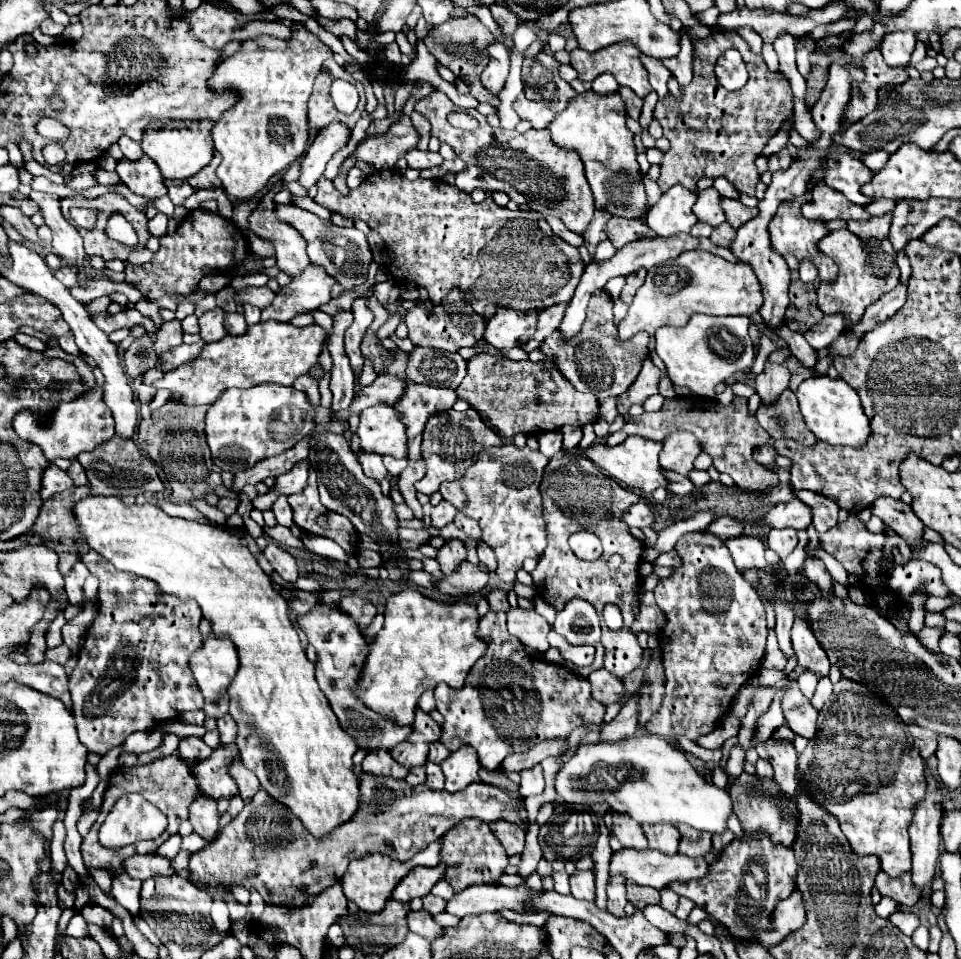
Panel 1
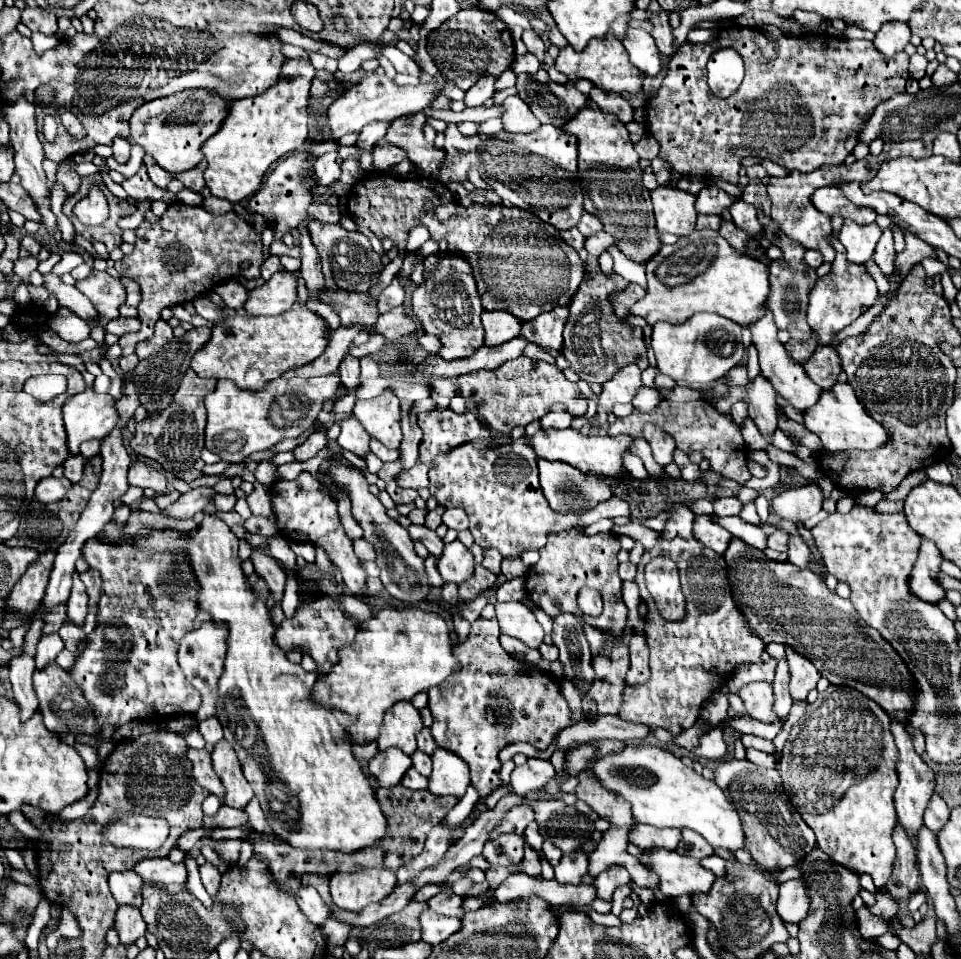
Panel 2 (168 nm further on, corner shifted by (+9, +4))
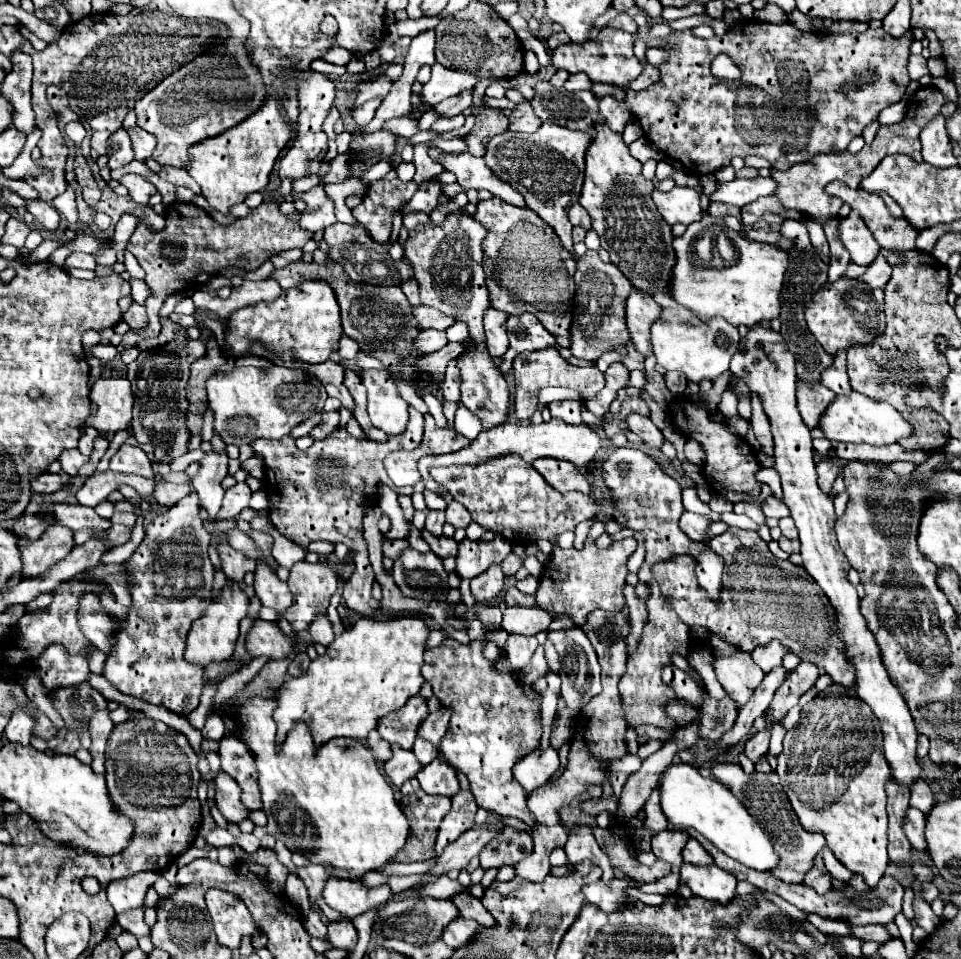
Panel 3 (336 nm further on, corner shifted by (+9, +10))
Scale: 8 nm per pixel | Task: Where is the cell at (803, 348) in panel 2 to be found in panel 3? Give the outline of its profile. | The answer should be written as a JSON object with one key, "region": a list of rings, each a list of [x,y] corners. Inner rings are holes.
{"region":[[[753,325],[749,335],[741,339],[737,353],[731,359],[731,373],[743,377],[753,393],[757,393],[763,401],[763,409],[771,421],[771,431],[775,439],[775,469],[781,475],[783,485],[783,503],[789,507],[791,517],[795,519],[799,541],[801,541],[801,557],[807,573],[819,583],[823,593],[829,597],[831,605],[839,617],[841,639],[847,643],[847,657],[855,665],[857,671],[857,695],[867,701],[877,715],[885,739],[885,759],[891,765],[893,781],[905,789],[911,789],[915,781],[923,779],[923,769],[917,761],[917,729],[915,721],[909,713],[909,707],[901,693],[891,683],[879,655],[879,647],[875,643],[873,633],[867,629],[863,615],[859,613],[859,595],[855,587],[847,581],[849,563],[835,539],[835,509],[833,501],[827,493],[817,487],[817,473],[813,463],[813,445],[809,427],[803,423],[797,403],[795,403],[795,357],[791,357],[787,345],[783,345],[781,333],[771,329],[763,329]]]}

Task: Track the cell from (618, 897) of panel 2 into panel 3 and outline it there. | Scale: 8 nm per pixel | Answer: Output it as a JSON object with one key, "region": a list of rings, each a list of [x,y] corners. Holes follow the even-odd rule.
{"region":[[[581,827],[581,829],[573,829],[569,831],[569,839],[565,843],[565,853],[571,865],[577,865],[585,859],[593,861],[595,865],[599,865],[603,871],[602,880],[605,883],[611,882],[614,876],[614,869],[607,859],[607,855],[601,851],[601,847],[597,845],[593,833],[589,827]]]}

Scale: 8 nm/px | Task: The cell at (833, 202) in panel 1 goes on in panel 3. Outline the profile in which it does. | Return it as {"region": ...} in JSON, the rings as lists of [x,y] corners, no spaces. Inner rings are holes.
{"region":[[[831,181],[825,191],[833,197],[839,197],[851,209],[857,209],[883,249],[893,253],[907,253],[911,249],[917,249],[917,229],[911,229],[911,225],[907,225],[907,219],[903,217],[891,217],[883,199],[877,193],[849,189],[843,181]]]}

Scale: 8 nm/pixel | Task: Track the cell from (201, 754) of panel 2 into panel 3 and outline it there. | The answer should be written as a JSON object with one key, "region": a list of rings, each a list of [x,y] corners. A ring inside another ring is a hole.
{"region":[[[219,771],[213,783],[215,783],[215,803],[221,815],[229,823],[239,823],[241,819],[245,819],[249,811],[239,799],[241,791],[239,791],[239,785],[233,781],[233,777],[229,777],[225,771]]]}

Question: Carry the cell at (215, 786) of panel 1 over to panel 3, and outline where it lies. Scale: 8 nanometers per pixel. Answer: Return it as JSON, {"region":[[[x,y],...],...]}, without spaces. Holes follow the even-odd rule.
{"region":[[[225,735],[219,741],[219,755],[221,755],[221,769],[227,771],[241,787],[243,805],[247,805],[247,809],[261,809],[257,769],[245,743]]]}

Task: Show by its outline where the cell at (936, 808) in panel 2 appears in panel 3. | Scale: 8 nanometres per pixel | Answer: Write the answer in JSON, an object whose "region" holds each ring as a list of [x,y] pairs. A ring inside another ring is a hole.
{"region":[[[917,781],[911,787],[911,807],[915,807],[915,809],[923,811],[925,815],[929,815],[933,805],[935,805],[935,793],[931,791],[931,787],[925,781]]]}

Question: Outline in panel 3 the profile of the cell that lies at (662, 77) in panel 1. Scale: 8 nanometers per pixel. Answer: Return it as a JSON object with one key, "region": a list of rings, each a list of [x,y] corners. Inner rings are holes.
{"region":[[[619,13],[615,19],[611,19],[607,23],[607,27],[621,29],[621,31],[627,31],[627,33],[637,33],[637,25],[635,25],[635,21],[627,13]]]}

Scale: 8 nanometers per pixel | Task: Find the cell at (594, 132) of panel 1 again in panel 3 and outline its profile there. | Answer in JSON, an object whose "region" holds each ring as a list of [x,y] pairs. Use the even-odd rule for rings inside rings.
{"region":[[[595,123],[595,137],[587,149],[585,157],[585,183],[579,197],[579,203],[587,209],[593,221],[593,229],[601,237],[601,247],[609,251],[611,263],[615,263],[621,273],[641,291],[667,291],[667,281],[671,277],[671,267],[675,265],[675,251],[671,247],[673,235],[671,227],[659,215],[653,199],[651,189],[653,183],[641,175],[641,163],[629,153],[627,143],[623,141],[621,133],[613,133],[605,123]]]}

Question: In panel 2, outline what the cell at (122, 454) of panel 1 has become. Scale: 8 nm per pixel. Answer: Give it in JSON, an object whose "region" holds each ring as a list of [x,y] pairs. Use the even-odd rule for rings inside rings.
{"region":[[[135,463],[129,469],[129,485],[137,485],[137,487],[151,487],[157,493],[165,493],[167,491],[167,477],[163,471],[159,471],[153,465],[147,463]]]}

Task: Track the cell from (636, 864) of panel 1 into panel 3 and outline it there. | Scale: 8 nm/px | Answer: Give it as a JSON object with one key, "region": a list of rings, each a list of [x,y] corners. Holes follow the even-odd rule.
{"region":[[[683,863],[679,871],[679,885],[687,885],[699,897],[729,905],[729,901],[735,897],[737,879],[715,863],[709,867]]]}

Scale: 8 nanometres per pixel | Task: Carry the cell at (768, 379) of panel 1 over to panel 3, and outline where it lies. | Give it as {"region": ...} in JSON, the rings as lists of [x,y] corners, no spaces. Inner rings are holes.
{"region":[[[753,397],[751,399],[751,407],[753,407],[753,413],[751,413],[751,429],[761,445],[761,451],[767,453],[767,455],[773,455],[771,453],[771,427],[767,425],[767,415],[763,413],[763,405],[759,405],[759,397]]]}

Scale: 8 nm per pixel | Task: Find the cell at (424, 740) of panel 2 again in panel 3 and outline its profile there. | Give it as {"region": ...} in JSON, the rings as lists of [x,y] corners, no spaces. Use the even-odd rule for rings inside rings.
{"region":[[[439,709],[435,713],[429,713],[429,717],[419,725],[417,735],[437,747],[447,731],[447,725],[449,725],[449,709]]]}

